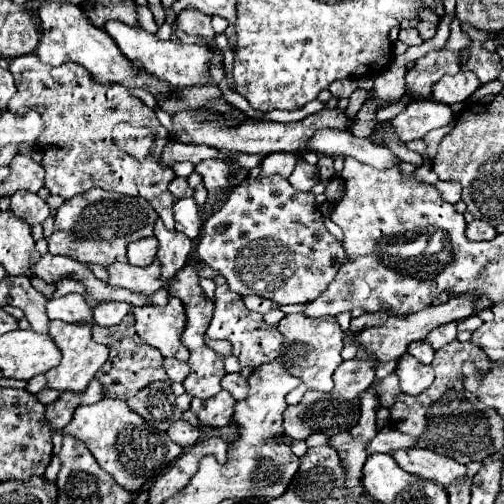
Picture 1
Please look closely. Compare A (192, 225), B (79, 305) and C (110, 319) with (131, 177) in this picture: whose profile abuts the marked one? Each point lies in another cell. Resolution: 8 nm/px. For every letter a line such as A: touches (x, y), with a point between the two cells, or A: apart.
A: touches (173, 215)
B: apart
C: apart

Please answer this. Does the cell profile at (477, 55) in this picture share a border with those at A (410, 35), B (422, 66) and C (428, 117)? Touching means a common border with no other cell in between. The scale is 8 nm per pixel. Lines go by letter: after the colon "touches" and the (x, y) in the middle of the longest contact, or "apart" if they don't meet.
A: apart
B: touches (462, 59)
C: apart

